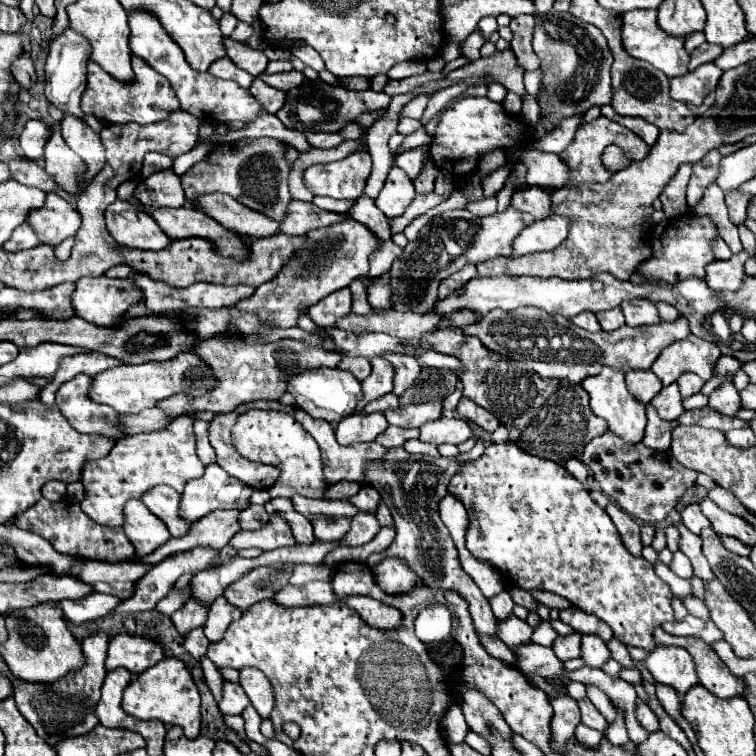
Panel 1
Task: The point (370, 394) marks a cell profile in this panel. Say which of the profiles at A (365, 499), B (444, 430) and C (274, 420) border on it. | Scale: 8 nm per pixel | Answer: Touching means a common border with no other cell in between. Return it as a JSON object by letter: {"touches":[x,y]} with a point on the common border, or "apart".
{"A":"apart","B":"apart","C":"apart"}

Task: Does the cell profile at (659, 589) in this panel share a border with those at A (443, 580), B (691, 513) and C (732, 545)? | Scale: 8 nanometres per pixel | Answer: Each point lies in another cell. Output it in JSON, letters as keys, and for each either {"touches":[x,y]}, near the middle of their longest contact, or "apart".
{"A":{"touches":[452,476]},"B":"apart","C":"apart"}

